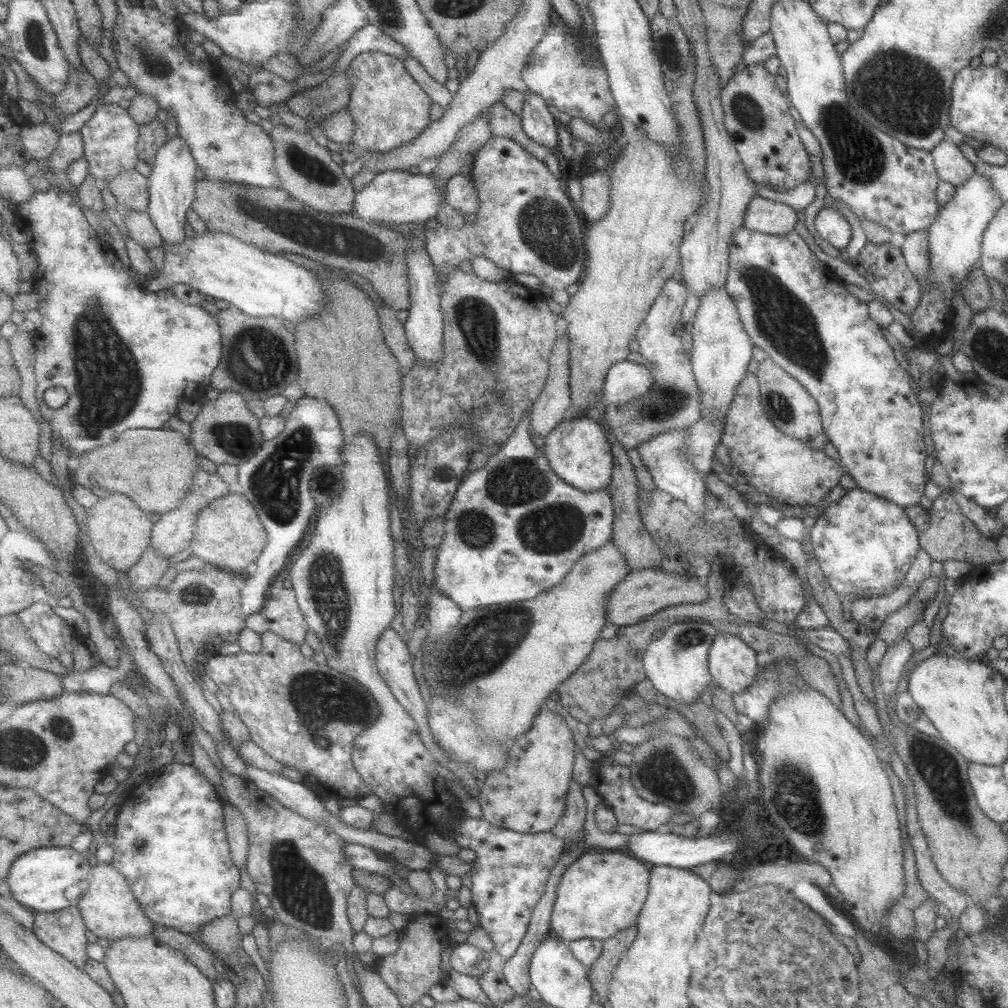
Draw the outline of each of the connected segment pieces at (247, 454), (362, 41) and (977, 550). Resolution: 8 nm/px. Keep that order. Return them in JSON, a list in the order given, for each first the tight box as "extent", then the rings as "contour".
[{"extent":[189,391,264,467],"contour":[[[222,391],[216,399],[201,405],[198,415],[191,423],[193,426],[189,438],[189,442],[201,456],[218,466],[231,464],[239,467],[261,450],[264,443],[261,418],[253,414],[248,401],[241,393]]]},{"extent":[335,25,411,72],"contour":[[[365,25],[352,36],[347,47],[343,50],[343,56],[337,62],[339,68],[335,72],[342,72],[343,68],[348,68],[353,59],[357,58],[359,54],[369,51],[386,52],[403,60],[411,57],[404,44],[397,42],[397,40],[388,33],[383,32],[378,26]]]},{"extent":[918,491,1002,565],"contour":[[[951,491],[941,492],[932,501],[930,525],[927,530],[918,533],[919,549],[926,552],[932,560],[964,560],[974,565],[991,564],[999,562],[1002,558],[998,555],[996,544],[989,537],[981,537],[975,525],[959,511]]]}]

